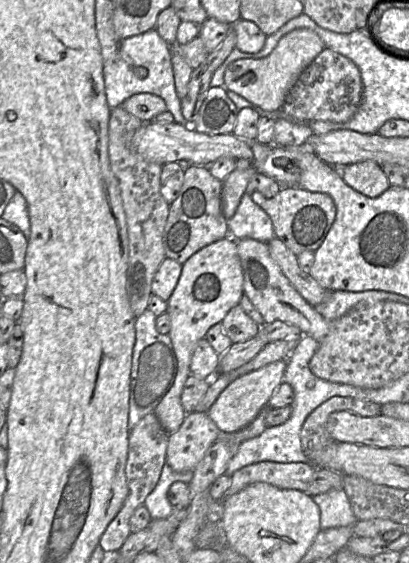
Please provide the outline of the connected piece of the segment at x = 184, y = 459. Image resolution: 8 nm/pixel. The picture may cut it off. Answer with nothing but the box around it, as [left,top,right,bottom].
[165,412,219,472]

